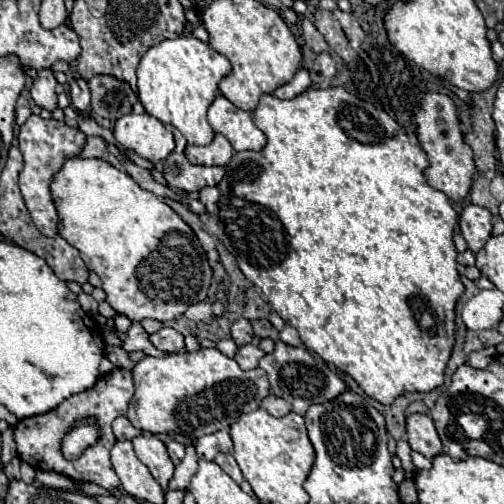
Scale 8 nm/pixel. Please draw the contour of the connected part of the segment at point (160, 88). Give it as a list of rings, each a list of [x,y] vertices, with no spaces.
[[[193,36],[163,40],[145,52],[137,66],[139,100],[151,116],[161,120],[165,126],[177,128],[189,144],[207,146],[215,136],[211,124],[207,122],[207,108],[219,94],[219,82],[229,74],[229,60],[215,52],[209,44]]]

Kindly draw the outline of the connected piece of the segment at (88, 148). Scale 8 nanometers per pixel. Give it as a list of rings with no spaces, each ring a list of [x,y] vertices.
[[[87,136],[87,144],[81,152],[83,158],[103,158],[105,154],[105,146],[107,142],[103,138],[95,138],[95,136]]]

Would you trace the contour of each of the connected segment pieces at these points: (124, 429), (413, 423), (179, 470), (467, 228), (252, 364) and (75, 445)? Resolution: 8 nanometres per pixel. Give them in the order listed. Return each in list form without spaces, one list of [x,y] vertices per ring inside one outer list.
[[[119,416],[119,418],[113,422],[113,432],[115,432],[117,440],[133,440],[135,436],[141,434],[141,430],[135,428],[125,416]]]
[[[413,414],[407,418],[407,440],[415,452],[423,454],[429,460],[443,452],[433,420],[427,414]]]
[[[187,446],[185,449],[185,458],[175,468],[173,480],[169,482],[169,488],[173,490],[181,490],[187,488],[189,480],[193,478],[193,474],[198,470],[198,456],[194,447]]]
[[[469,204],[461,214],[461,234],[465,234],[465,240],[469,244],[469,250],[479,252],[487,238],[491,236],[491,212],[481,206]]]
[[[245,344],[237,350],[237,364],[243,368],[243,370],[253,370],[259,366],[259,360],[265,356],[265,352],[253,344]]]
[[[84,418],[82,422],[71,429],[61,444],[61,450],[69,460],[77,458],[87,446],[95,444],[101,431],[95,422],[95,418]]]

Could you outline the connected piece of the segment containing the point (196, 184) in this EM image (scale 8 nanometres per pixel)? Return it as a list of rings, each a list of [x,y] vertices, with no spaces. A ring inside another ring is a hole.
[[[171,152],[155,168],[163,172],[169,188],[175,188],[181,192],[199,192],[205,186],[217,186],[217,182],[221,182],[221,178],[225,176],[225,168],[195,166],[195,164],[189,164],[185,154],[177,154],[177,152]]]

